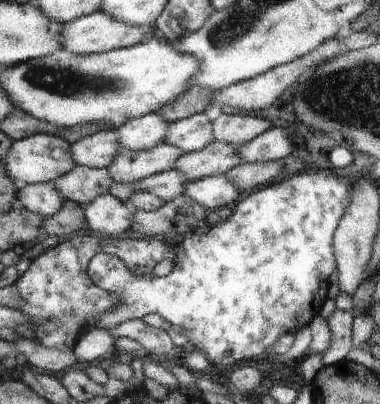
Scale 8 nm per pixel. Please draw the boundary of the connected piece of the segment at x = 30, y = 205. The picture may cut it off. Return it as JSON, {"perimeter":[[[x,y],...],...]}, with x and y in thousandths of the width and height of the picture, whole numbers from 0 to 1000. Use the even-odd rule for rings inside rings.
{"perimeter":[[[134,453],[71,455],[50,470],[50,493],[76,522],[118,540],[150,532],[171,507],[166,483]]]}

